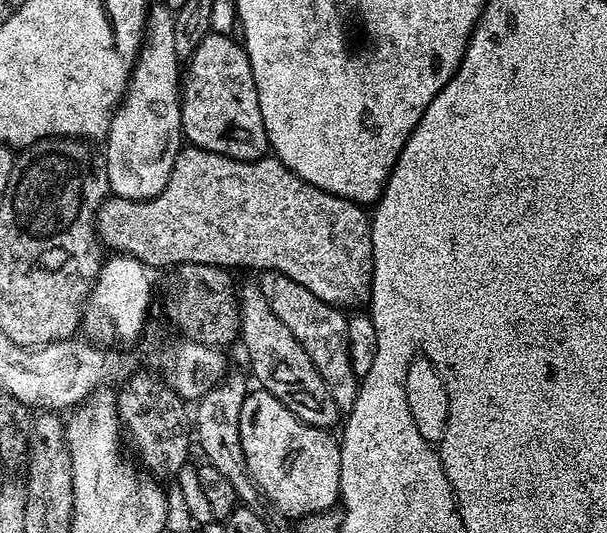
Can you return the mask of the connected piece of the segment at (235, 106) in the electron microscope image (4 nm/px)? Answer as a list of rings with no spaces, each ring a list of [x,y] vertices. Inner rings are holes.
[[[215,32],[207,34],[201,43],[203,49],[197,48],[189,58],[189,64],[193,66],[193,85],[189,95],[189,131],[184,140],[206,151],[211,147],[268,144],[246,48],[236,38]]]

